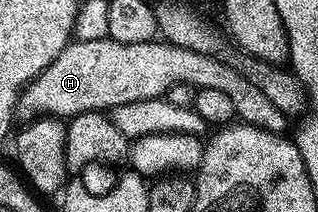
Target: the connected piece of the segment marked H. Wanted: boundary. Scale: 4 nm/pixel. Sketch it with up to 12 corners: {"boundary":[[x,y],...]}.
{"boundary":[[71,40],[19,92],[16,113],[69,119],[178,84],[228,95],[239,122],[288,117],[208,55]]}

